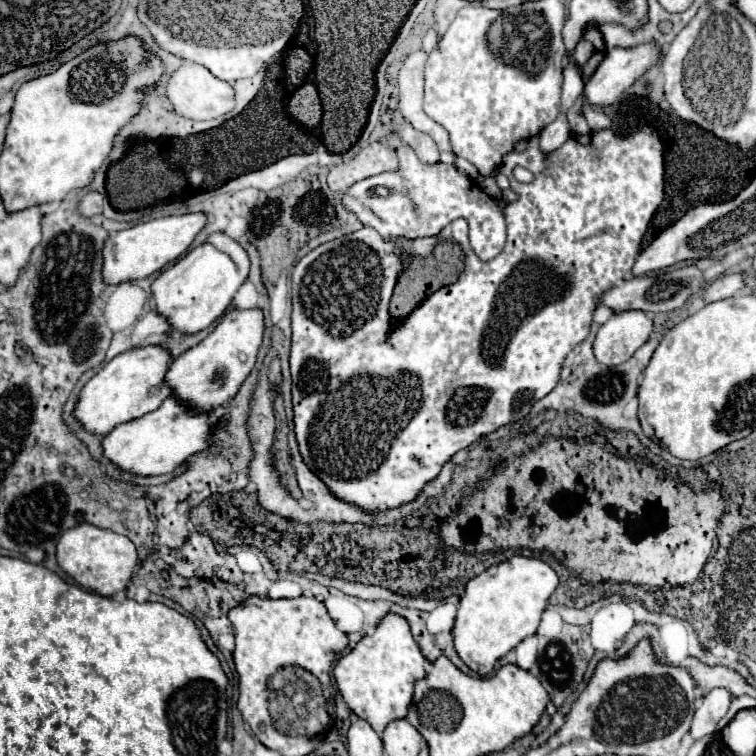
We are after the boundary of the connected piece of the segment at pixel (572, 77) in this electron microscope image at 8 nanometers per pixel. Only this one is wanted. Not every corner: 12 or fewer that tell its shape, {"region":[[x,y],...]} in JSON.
{"region":[[564,66],[562,112],[582,94],[584,82],[578,66]]}

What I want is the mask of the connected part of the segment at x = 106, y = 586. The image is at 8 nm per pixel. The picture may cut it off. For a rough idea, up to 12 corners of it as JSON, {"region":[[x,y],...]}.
{"region":[[78,524],[58,566],[102,596],[126,590],[138,564],[126,536]]}

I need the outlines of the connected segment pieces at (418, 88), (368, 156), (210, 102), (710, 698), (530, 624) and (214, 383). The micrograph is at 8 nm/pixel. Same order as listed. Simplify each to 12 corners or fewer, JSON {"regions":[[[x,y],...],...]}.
{"regions":[[[426,54],[400,70],[400,112],[416,130],[452,152],[448,132],[422,110]],[[372,142],[328,174],[332,190],[398,168],[396,152]],[[184,64],[168,82],[176,114],[224,116],[234,88],[200,64]],[[714,688],[698,700],[690,734],[698,740],[716,730],[728,712],[730,692]],[[512,556],[468,580],[452,628],[480,676],[536,632],[556,586]],[[260,308],[230,310],[166,374],[174,394],[212,412],[258,360]]]}

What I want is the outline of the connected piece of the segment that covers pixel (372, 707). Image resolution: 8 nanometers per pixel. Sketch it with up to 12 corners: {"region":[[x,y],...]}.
{"region":[[386,614],[336,662],[348,708],[380,734],[430,662]]}

